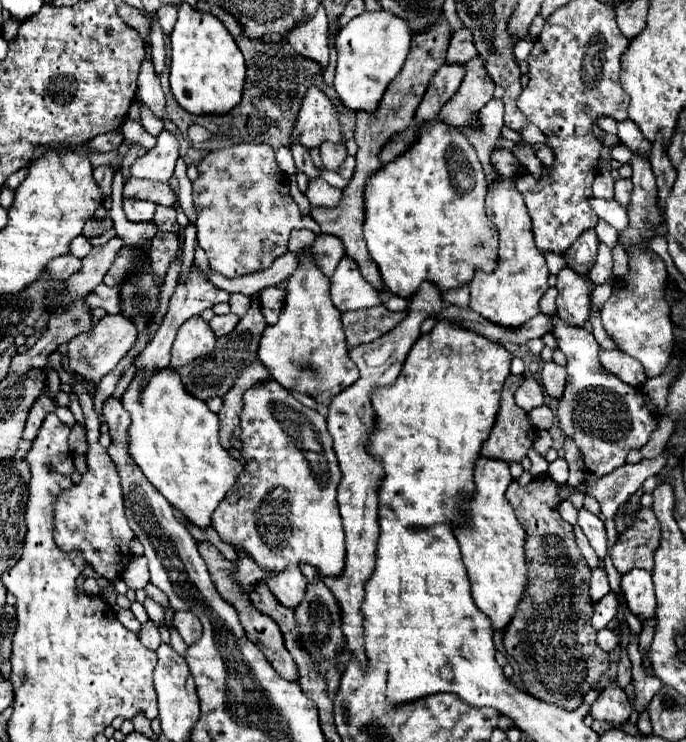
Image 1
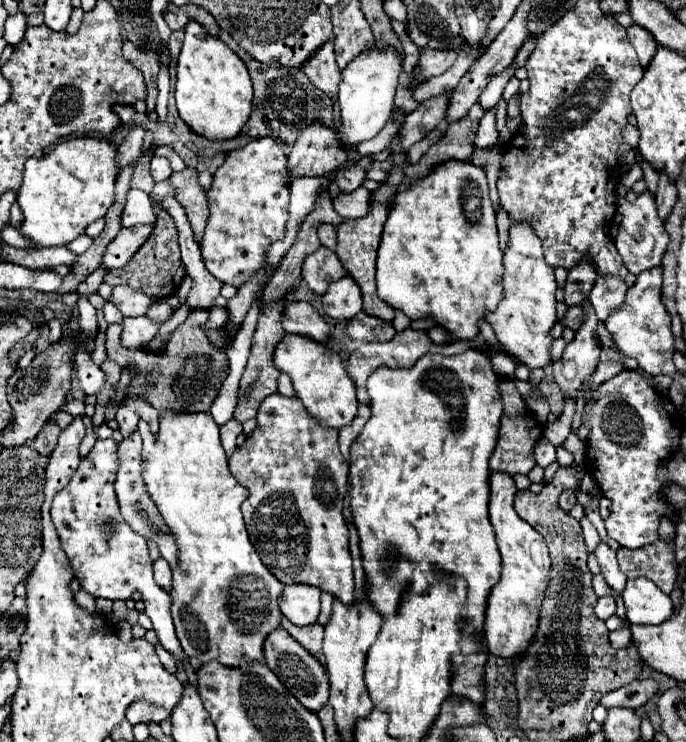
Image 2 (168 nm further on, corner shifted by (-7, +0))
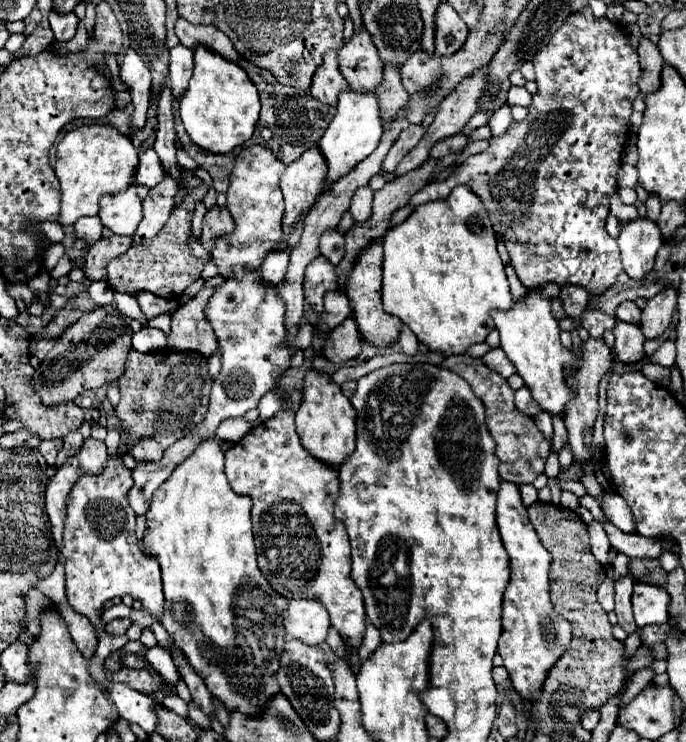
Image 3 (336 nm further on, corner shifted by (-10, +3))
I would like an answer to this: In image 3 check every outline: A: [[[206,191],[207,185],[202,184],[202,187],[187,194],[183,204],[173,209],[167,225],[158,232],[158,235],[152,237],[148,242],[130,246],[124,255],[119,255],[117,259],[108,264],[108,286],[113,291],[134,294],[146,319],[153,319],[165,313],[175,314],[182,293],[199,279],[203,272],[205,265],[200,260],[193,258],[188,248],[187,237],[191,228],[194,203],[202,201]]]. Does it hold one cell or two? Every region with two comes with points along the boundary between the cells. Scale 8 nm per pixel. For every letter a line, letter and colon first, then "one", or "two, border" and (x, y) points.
A: two, border (132, 293), (145, 289), (160, 297), (173, 298), (177, 301)

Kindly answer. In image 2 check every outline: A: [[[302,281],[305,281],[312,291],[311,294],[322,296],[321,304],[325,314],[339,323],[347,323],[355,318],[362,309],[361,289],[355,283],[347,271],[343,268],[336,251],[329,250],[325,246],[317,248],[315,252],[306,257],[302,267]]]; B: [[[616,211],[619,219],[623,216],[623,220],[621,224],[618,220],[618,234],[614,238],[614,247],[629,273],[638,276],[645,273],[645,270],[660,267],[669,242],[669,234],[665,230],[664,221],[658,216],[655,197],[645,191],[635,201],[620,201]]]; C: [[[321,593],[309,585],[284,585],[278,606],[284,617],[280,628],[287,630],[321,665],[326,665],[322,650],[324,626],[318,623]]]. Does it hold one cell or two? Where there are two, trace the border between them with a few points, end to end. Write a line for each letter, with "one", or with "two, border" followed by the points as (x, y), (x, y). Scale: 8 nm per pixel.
A: two, border (346, 275), (333, 281), (325, 290), (323, 296)
B: one
C: two, border (284, 618), (292, 624), (300, 626), (317, 623)

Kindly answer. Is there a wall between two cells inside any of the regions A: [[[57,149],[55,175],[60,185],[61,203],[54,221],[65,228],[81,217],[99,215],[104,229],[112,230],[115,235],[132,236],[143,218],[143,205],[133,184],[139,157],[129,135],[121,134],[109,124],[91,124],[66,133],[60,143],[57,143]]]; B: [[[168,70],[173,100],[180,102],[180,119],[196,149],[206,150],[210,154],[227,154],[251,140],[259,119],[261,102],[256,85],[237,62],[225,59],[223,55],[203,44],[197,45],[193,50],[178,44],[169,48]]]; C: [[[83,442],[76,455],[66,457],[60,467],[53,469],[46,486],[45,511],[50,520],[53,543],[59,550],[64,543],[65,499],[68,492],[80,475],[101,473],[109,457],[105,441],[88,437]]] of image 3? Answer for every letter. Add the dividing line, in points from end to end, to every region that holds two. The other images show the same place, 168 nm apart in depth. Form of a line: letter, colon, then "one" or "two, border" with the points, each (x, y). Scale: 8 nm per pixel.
A: two, border (132, 184), (113, 195), (105, 195), (99, 201), (99, 214)
B: two, border (193, 50), (192, 74), (179, 100)
C: one

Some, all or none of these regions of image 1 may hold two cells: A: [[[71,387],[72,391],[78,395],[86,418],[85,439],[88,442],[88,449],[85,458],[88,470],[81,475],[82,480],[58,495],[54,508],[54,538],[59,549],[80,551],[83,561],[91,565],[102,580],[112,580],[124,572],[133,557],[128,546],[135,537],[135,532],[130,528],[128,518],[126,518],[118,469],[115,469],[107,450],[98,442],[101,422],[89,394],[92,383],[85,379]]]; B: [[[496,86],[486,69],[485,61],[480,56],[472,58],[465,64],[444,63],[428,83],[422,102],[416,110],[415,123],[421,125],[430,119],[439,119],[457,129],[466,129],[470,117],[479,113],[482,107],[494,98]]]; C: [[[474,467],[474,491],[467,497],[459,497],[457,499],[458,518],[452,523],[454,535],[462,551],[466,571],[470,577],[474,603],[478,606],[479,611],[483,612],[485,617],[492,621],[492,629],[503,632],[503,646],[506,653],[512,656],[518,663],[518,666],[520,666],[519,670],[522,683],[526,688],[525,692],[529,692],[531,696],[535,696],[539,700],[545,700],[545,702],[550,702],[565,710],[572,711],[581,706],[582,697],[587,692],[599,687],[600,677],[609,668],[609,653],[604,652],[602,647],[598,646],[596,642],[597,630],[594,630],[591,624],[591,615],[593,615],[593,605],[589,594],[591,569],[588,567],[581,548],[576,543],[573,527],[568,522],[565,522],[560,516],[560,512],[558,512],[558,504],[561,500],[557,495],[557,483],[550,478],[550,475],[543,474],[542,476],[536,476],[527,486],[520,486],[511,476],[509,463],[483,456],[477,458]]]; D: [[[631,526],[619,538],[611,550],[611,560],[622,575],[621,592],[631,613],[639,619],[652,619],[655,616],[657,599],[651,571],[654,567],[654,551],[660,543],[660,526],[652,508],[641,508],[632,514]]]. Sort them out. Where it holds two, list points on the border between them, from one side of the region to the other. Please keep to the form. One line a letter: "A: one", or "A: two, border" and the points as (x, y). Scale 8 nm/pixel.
A: one
B: two, border (465, 64), (465, 71), (461, 82), (453, 96), (438, 111), (437, 118)
C: two, border (514, 480), (507, 487), (504, 497), (524, 531), (526, 584), (503, 631)
D: two, border (650, 571), (642, 567), (633, 567), (622, 575)

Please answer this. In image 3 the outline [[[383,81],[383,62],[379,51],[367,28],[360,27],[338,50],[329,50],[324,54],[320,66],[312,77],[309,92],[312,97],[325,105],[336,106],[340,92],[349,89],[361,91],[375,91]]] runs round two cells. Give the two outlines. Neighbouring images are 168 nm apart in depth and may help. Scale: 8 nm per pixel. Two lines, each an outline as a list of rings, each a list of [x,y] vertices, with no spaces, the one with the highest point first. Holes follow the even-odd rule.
[[[360,27],[340,46],[337,62],[350,89],[375,91],[383,81],[383,62],[367,28]]]
[[[337,50],[327,51],[322,63],[314,72],[309,92],[321,103],[336,106],[340,92],[349,89],[337,62]]]

